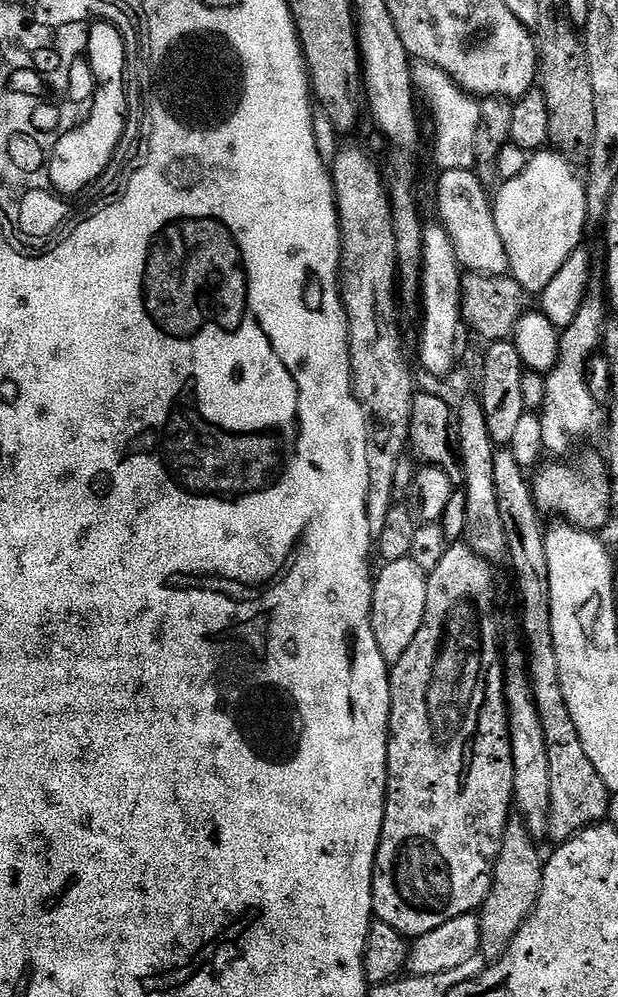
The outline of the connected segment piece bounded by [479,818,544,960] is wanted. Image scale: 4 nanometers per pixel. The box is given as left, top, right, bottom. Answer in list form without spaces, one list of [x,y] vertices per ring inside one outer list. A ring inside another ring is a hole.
[[[516,818],[509,819],[499,858],[496,860],[496,869],[493,872],[491,894],[487,896],[479,913],[479,953],[483,959],[493,960],[504,956],[509,941],[513,939],[537,904],[544,877],[544,862],[542,856],[540,860],[537,848],[539,848],[537,843],[523,821]]]

